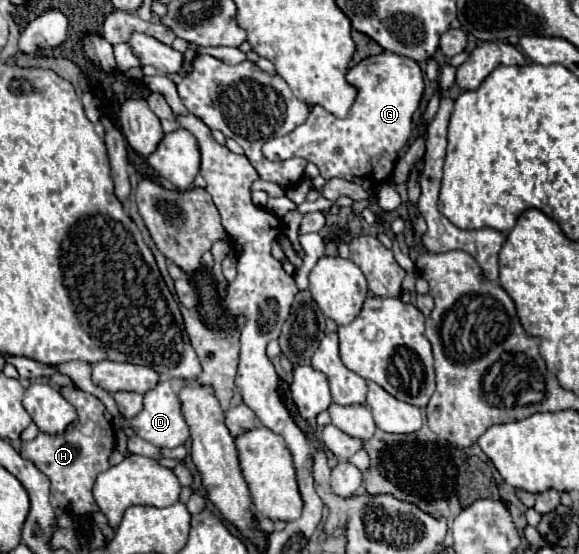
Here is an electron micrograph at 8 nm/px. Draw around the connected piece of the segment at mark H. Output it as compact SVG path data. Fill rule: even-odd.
M62 389L62 395L76 407L78 419L68 425L62 435L38 433L36 439L22 443L20 455L30 459L48 479L50 479L50 503L54 509L64 509L76 519L92 517L98 505L92 497L92 485L98 473L104 473L110 463L108 457L116 447L116 433L110 421L104 417L104 405L90 393L82 389Z

